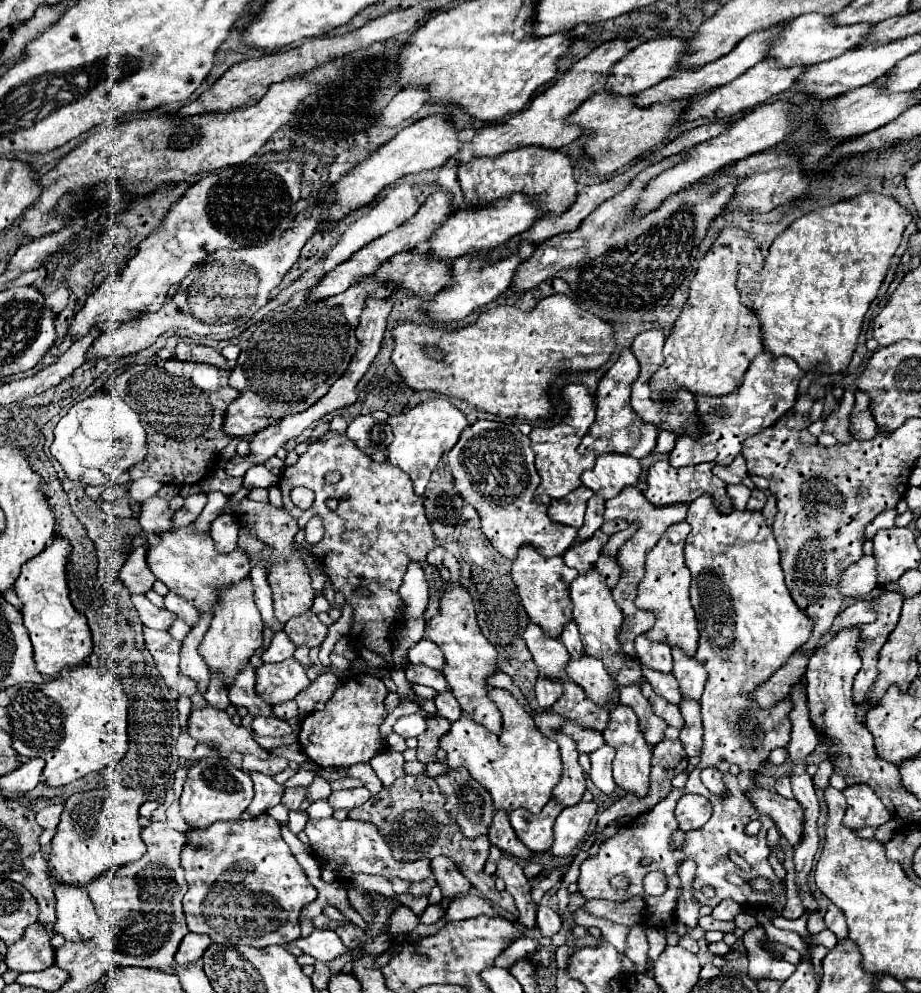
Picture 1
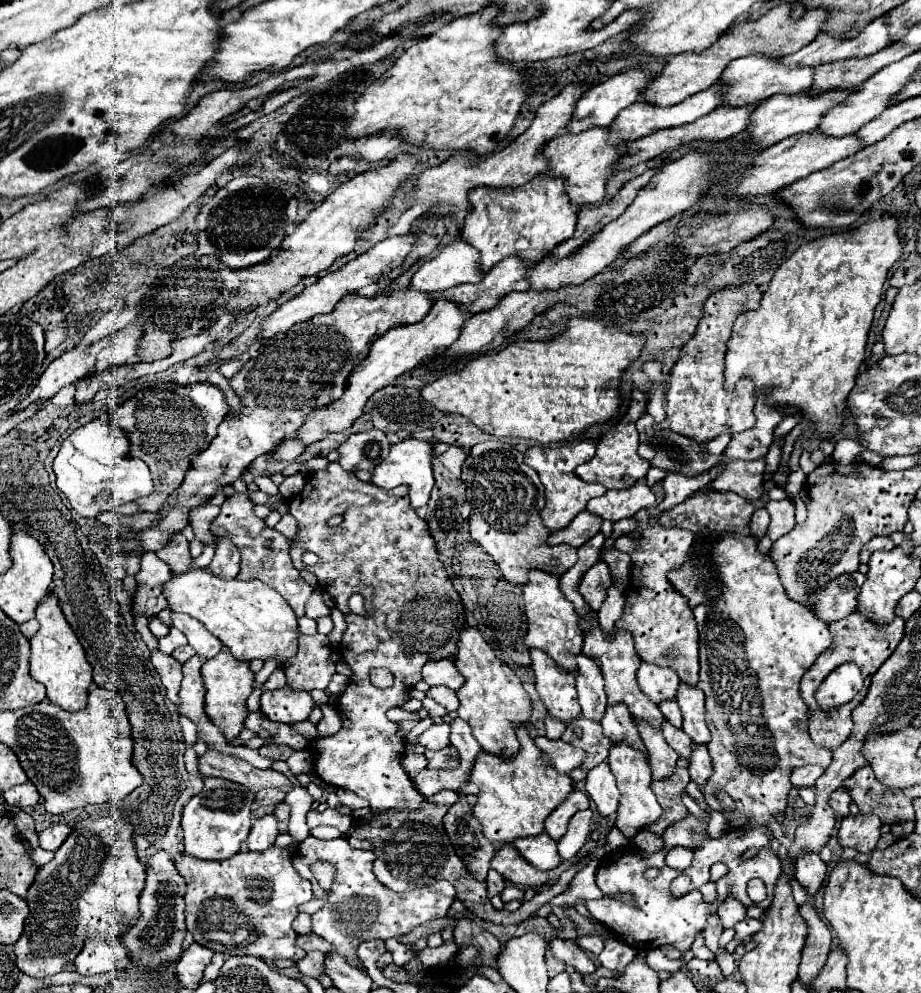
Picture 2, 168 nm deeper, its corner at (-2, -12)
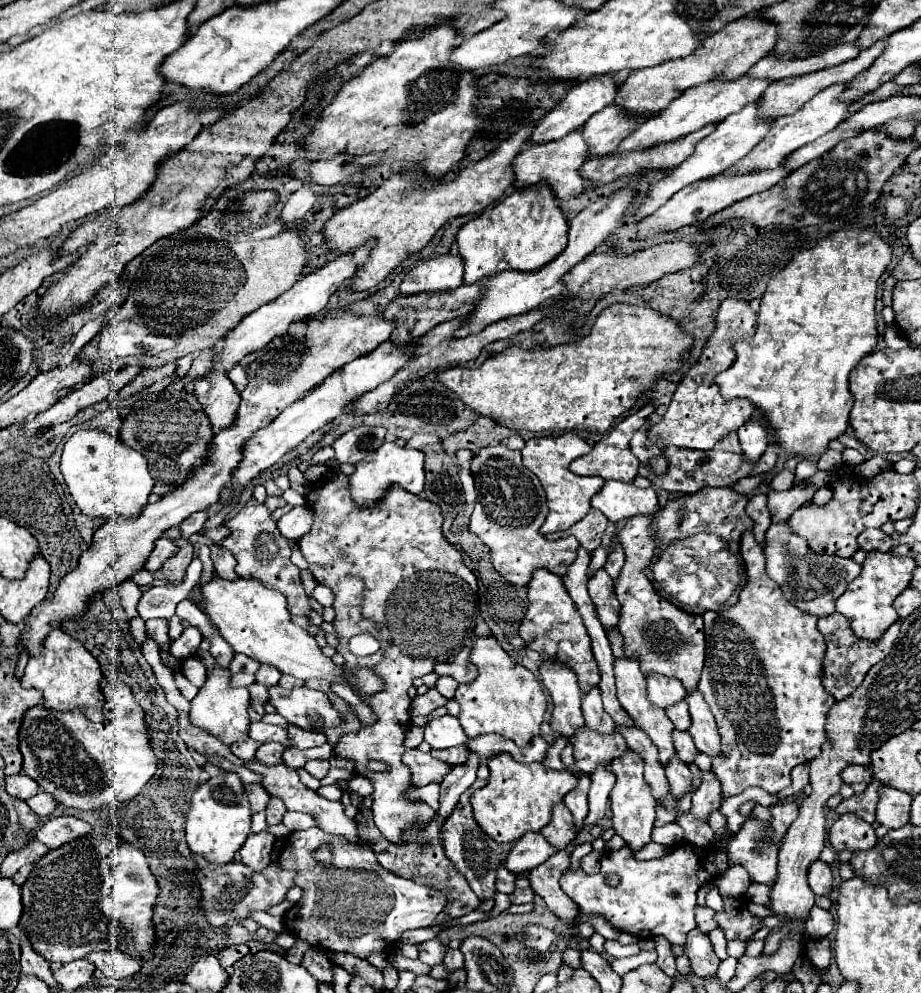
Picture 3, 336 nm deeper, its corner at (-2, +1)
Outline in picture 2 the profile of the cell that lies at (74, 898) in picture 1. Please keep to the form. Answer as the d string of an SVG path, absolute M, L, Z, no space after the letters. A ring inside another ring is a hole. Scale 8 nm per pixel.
M89 937L75 959L75 971L85 977L125 971L129 965L131 959L123 945L109 945L97 937Z

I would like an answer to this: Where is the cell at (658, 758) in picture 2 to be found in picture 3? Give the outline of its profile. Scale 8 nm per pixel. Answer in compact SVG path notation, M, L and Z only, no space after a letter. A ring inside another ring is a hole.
M673 756L667 766L665 766L665 776L669 780L671 786L671 794L675 794L677 798L685 796L691 790L691 772L687 768L685 762L681 762L677 756Z

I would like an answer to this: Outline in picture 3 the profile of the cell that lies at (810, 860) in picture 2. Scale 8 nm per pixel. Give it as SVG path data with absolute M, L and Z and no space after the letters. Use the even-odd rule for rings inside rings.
M815 860L811 866L809 866L809 870L807 870L807 882L809 882L809 886L811 886L811 890L815 892L815 894L821 894L821 896L825 896L829 890L831 890L831 868L829 868L829 864L825 864L825 862L821 862L821 860Z

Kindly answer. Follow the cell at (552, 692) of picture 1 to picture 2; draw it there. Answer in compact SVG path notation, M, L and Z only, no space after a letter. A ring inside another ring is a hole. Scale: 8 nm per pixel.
M549 715L545 717L545 729L547 729L547 737L549 739L559 739L561 735L563 735L563 731L565 731L565 723L559 723L559 721L553 721L553 719L549 719Z

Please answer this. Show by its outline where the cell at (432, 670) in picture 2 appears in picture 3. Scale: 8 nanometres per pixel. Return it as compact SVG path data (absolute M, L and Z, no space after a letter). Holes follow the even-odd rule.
M463 648L459 654L451 656L447 662L435 662L435 674L437 676L453 676L457 682L467 684L475 680L475 666L469 662L469 648Z

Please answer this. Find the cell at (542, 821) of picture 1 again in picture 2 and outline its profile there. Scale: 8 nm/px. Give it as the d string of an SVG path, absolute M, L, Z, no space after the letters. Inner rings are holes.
M541 833L537 837L517 839L513 847L527 863L531 863L539 871L551 871L561 863L557 853L557 843L547 833Z

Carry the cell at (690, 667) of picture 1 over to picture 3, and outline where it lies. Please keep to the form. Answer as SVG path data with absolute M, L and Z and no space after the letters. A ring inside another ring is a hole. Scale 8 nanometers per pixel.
M691 690L691 692L687 692L685 702L687 702L689 714L691 714L691 728L687 732L693 736L697 750L709 754L711 758L719 756L721 748L719 748L717 724L715 724L715 718L713 718L709 706L703 700L703 694L699 690Z

